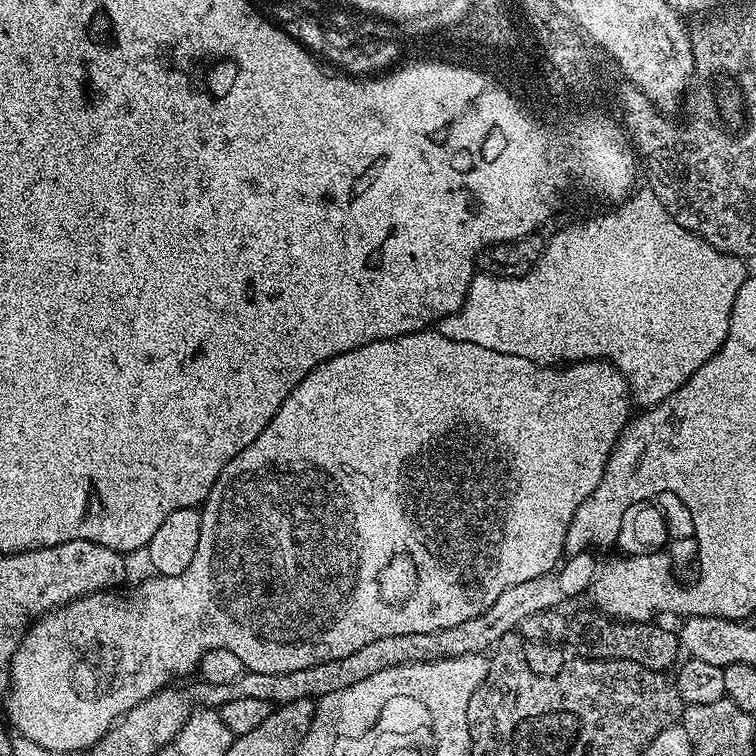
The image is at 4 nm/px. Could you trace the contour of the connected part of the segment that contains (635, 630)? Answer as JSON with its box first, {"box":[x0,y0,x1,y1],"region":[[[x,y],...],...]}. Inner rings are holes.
{"box":[564,610,681,672],"region":[[[599,610],[591,611],[576,612],[573,616],[569,615],[566,620],[568,629],[564,640],[569,649],[572,647],[576,651],[573,653],[577,657],[585,660],[638,662],[638,666],[646,666],[646,670],[658,670],[659,672],[668,672],[671,664],[675,665],[681,659],[680,637],[673,629],[671,632],[668,628],[659,628],[656,622],[643,624],[617,622]]]}

